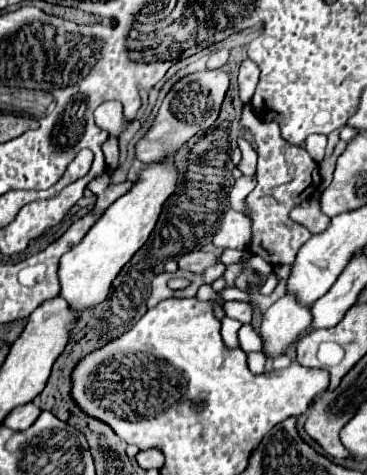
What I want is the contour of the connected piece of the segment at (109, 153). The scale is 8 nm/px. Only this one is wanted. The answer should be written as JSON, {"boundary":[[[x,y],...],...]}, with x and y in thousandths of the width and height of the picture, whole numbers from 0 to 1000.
{"boundary":[[[300,284],[294,297],[283,297],[278,322],[283,322],[283,331],[289,331],[294,356],[316,356],[316,347],[322,347],[322,297],[316,297],[311,284]]]}

